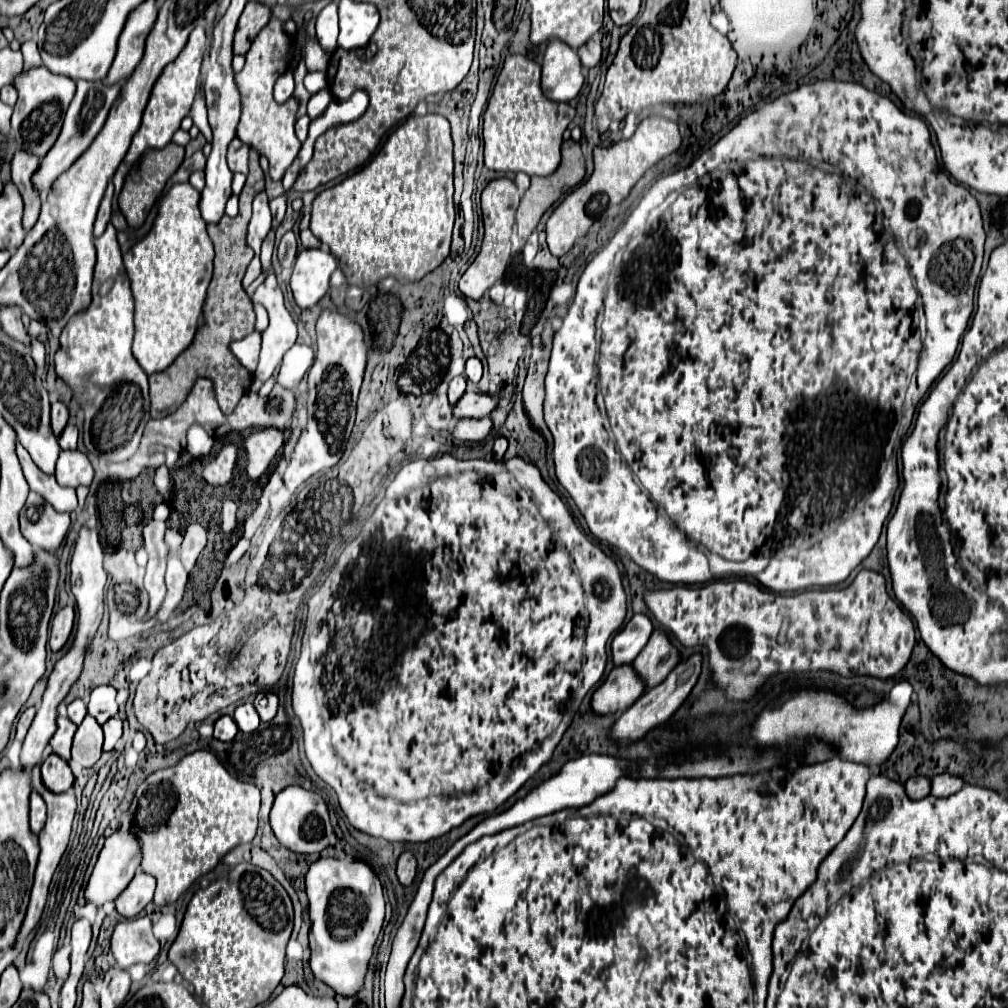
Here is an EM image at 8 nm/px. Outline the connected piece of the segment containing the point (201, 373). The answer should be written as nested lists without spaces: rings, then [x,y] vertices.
[[[250,149],[249,173],[246,185],[240,193],[238,217],[234,217],[234,219],[224,217],[222,223],[208,227],[208,235],[214,243],[216,257],[214,257],[212,281],[208,285],[206,301],[202,307],[204,325],[198,327],[196,337],[190,343],[190,347],[186,351],[182,351],[182,355],[178,355],[178,359],[174,359],[174,363],[168,369],[148,377],[150,401],[152,401],[150,403],[150,415],[152,417],[166,417],[168,413],[172,413],[176,409],[176,405],[180,405],[186,399],[190,387],[200,377],[210,379],[214,383],[216,401],[224,413],[234,411],[240,397],[248,391],[248,387],[252,383],[252,375],[234,357],[234,353],[230,351],[230,343],[244,339],[246,335],[250,335],[254,331],[254,307],[252,307],[252,301],[248,299],[246,291],[242,289],[242,277],[244,277],[248,263],[254,257],[254,251],[246,243],[246,227],[248,227],[250,217],[252,217],[252,199],[262,189],[264,189],[264,173],[258,165],[258,151]]]

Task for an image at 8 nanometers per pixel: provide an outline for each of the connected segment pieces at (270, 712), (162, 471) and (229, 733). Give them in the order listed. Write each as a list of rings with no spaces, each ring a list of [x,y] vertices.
[[[266,691],[266,693],[256,695],[254,707],[256,707],[256,711],[258,711],[258,715],[260,715],[262,721],[272,721],[272,717],[276,715],[276,709],[278,709],[278,697],[276,697],[276,693]]]
[[[162,465],[162,467],[158,467],[156,469],[156,475],[154,475],[154,483],[156,483],[156,487],[158,487],[158,491],[160,493],[166,493],[168,489],[170,489],[170,471],[168,471],[168,467],[166,465]]]
[[[228,715],[220,717],[220,719],[214,723],[214,737],[220,739],[220,741],[230,741],[230,739],[236,737],[236,733],[238,733],[238,725],[236,725],[236,721],[234,721],[232,717],[228,717]]]

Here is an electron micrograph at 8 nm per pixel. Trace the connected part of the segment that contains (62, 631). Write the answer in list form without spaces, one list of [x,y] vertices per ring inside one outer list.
[[[66,605],[64,609],[60,609],[54,615],[52,625],[50,625],[50,639],[48,639],[48,643],[50,643],[50,649],[54,653],[60,651],[66,645],[66,641],[68,641],[68,637],[72,633],[72,627],[74,627],[74,607]]]

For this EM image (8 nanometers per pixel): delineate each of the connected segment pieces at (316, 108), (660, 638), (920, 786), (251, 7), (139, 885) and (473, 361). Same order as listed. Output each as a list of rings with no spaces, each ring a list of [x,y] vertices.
[[[328,87],[322,89],[322,91],[318,91],[318,93],[314,93],[314,95],[310,97],[310,101],[308,101],[308,117],[310,117],[310,119],[320,117],[320,115],[326,111],[330,99],[332,99],[332,93],[330,93]]]
[[[656,629],[646,643],[644,651],[634,659],[634,669],[642,679],[646,681],[648,687],[654,687],[666,679],[666,675],[678,665],[680,653],[678,649],[670,643],[668,635],[662,629]]]
[[[916,775],[916,777],[910,777],[904,787],[906,787],[906,793],[910,799],[922,799],[922,797],[930,795],[930,785],[932,785],[932,781],[928,777]]]
[[[250,1],[240,15],[240,21],[234,33],[234,47],[232,47],[234,55],[244,55],[250,49],[252,39],[268,21],[270,21],[270,7]]]
[[[138,871],[130,881],[130,885],[116,899],[118,913],[126,919],[136,917],[146,907],[146,903],[152,901],[154,887],[156,887],[156,881],[148,873]]]
[[[470,357],[465,364],[465,375],[468,381],[478,383],[482,377],[482,363],[478,357]]]

